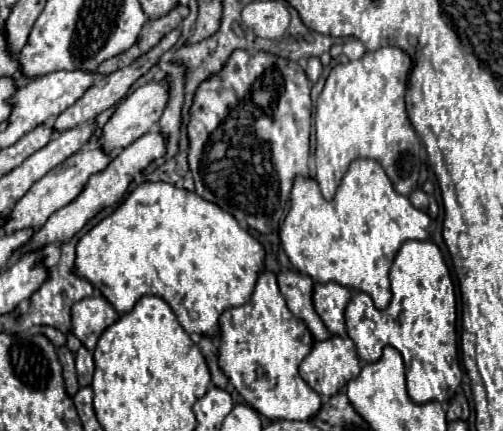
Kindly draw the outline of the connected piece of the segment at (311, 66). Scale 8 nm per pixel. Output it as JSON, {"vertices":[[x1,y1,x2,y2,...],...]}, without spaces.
{"vertices":[[309,57,309,59,307,59,307,69,305,69,305,71,307,71,309,81,315,83,315,81,319,79,319,75,321,75,321,69,323,69,323,67,321,67,321,61,319,61,317,57]]}

